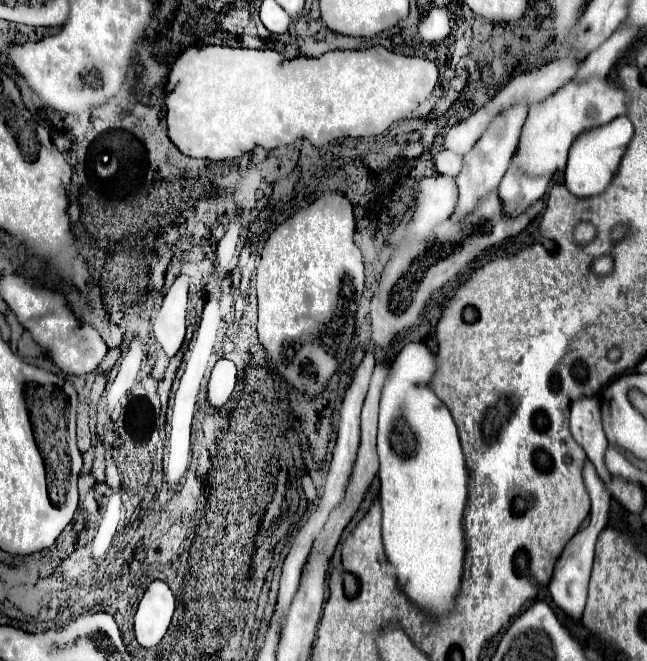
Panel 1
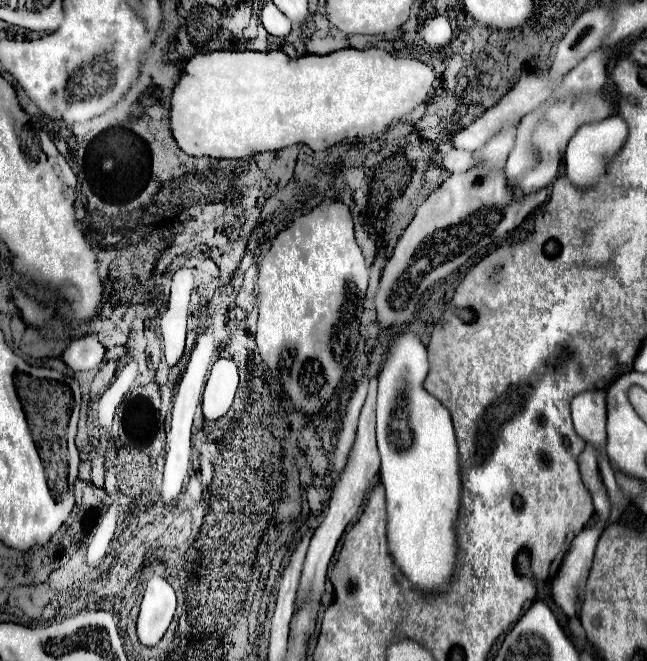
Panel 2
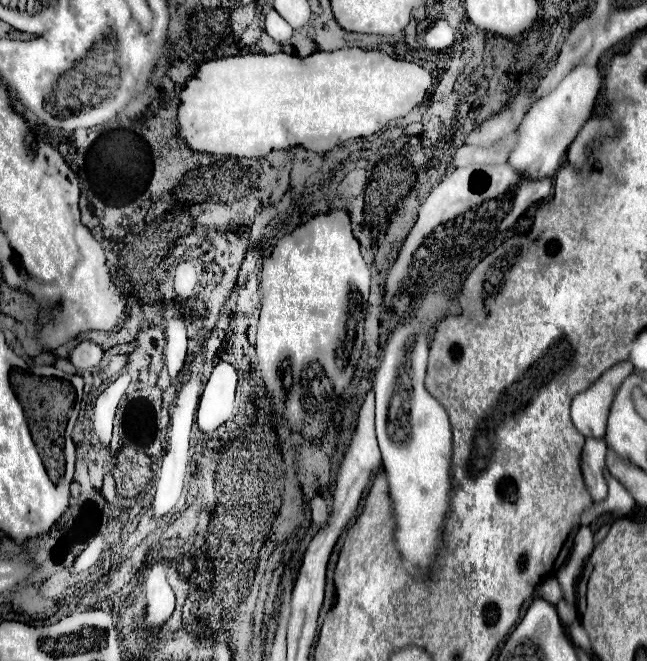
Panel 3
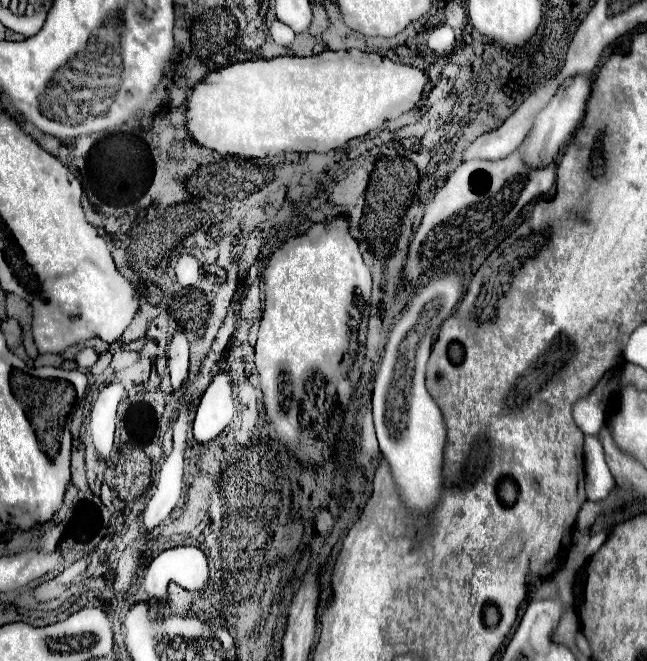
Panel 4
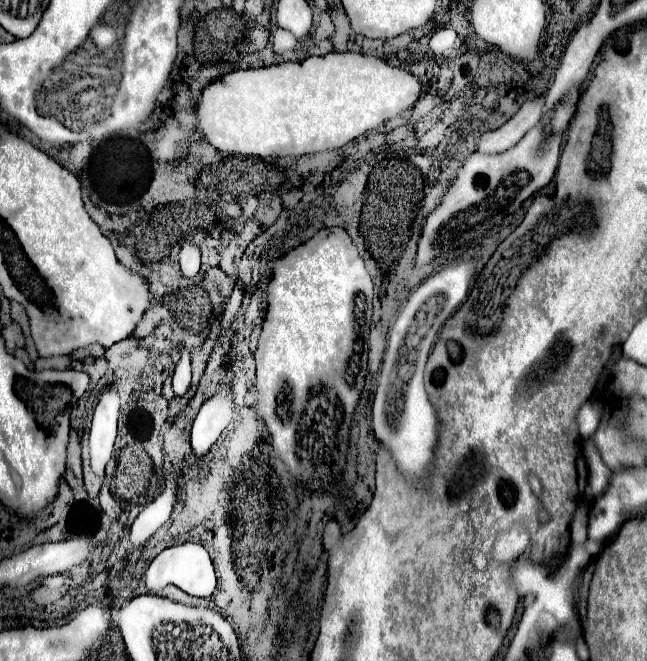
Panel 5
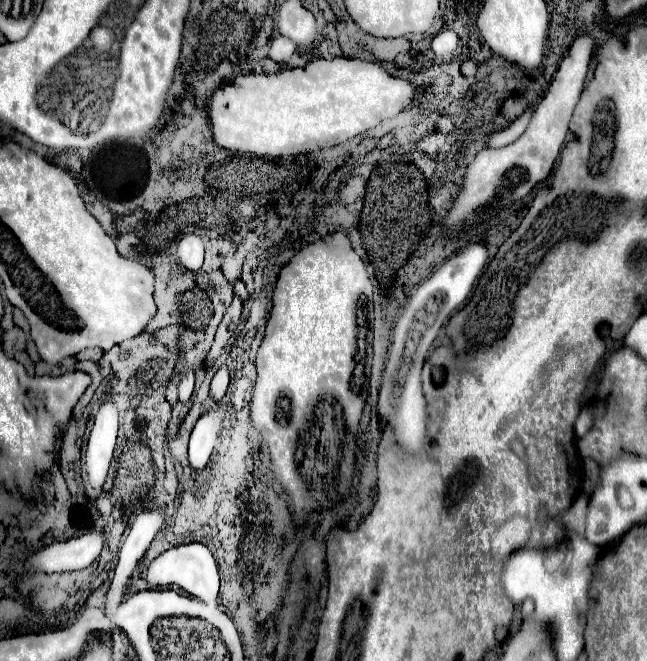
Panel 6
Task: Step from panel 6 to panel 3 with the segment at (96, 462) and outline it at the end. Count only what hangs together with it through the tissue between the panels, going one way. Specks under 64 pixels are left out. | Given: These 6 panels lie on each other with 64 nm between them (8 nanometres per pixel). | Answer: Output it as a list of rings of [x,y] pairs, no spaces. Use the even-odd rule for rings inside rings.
[[[106,388],[96,398],[94,408],[92,408],[92,430],[96,432],[96,438],[104,448],[110,448],[112,422],[114,422],[116,406],[118,406],[118,396],[114,396],[110,388]]]

